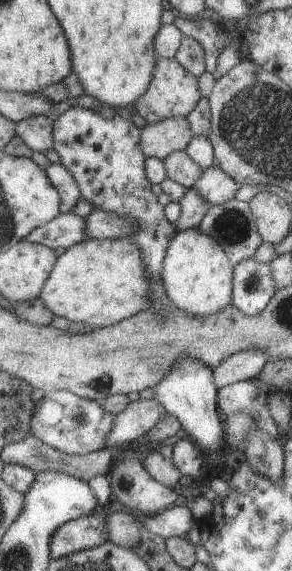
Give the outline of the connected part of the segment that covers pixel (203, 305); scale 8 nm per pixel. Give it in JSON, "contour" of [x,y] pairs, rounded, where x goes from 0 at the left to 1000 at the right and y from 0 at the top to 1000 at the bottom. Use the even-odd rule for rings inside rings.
{"contour":[[[675,398],[603,405],[558,450],[551,492],[582,532],[654,552],[716,555],[791,532],[798,466],[757,433]]]}

